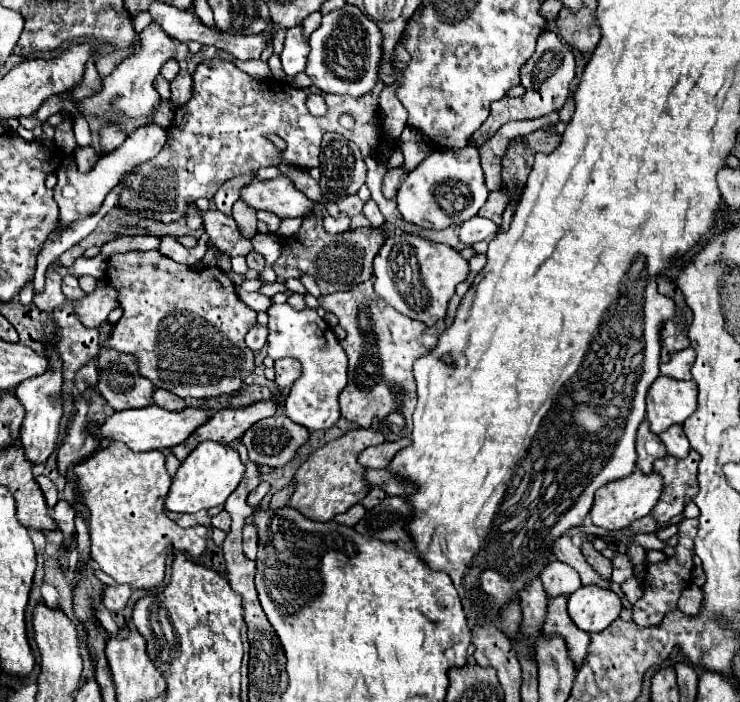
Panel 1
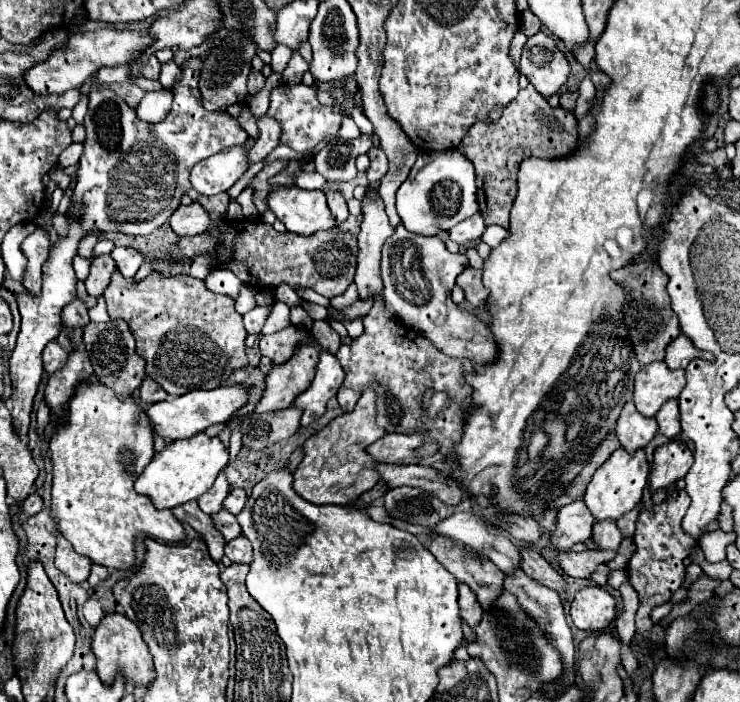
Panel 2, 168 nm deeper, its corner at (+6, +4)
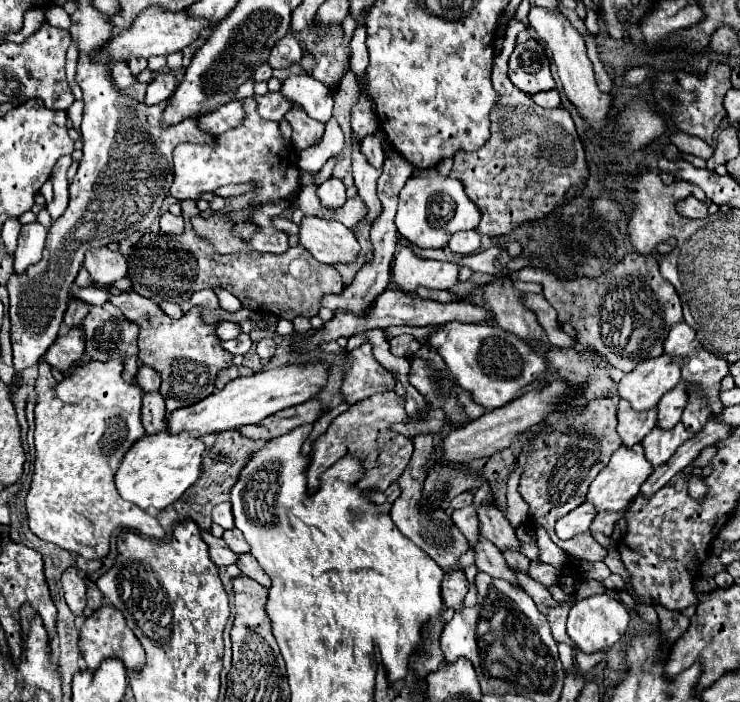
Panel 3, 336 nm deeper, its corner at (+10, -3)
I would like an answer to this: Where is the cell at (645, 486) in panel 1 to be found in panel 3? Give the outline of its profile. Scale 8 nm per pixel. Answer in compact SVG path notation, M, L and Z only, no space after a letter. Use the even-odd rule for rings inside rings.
M640 443L634 445L634 447L620 445L612 453L608 465L592 481L586 499L592 501L598 511L622 511L622 509L626 509L634 501L634 497L640 491L640 485L652 475L652 471L654 471L654 467L648 463L646 455L644 455L644 447Z

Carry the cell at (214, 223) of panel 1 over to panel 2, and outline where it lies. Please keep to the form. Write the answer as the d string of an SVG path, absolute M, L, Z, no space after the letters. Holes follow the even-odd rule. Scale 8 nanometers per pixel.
M194 202L190 206L180 206L172 214L170 226L178 236L202 234L210 226L210 214L206 214L206 210L202 210L202 206L198 206L198 202Z

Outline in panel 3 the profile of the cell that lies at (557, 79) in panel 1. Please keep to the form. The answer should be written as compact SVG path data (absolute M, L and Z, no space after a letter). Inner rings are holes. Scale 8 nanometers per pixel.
M528 39L526 43L514 47L508 61L508 79L524 93L554 89L550 61L536 39Z

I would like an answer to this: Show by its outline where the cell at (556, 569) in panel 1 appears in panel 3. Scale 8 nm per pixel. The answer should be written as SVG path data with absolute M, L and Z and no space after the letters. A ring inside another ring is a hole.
M584 501L580 507L576 507L574 511L570 511L568 515L564 515L556 523L556 535L558 537L574 537L578 533L588 531L594 515L596 515L594 505L590 505L590 501Z

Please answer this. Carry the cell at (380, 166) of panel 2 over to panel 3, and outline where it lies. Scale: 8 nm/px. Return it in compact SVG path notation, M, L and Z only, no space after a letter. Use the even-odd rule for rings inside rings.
M366 135L360 141L360 149L368 157L370 165L382 167L382 163L384 163L384 149L382 149L382 139L378 135Z

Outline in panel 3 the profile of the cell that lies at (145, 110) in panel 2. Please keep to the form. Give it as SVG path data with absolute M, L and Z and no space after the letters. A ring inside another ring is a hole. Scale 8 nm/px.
M160 73L150 85L148 85L148 93L146 93L146 105L156 105L166 101L176 89L176 77L172 73Z

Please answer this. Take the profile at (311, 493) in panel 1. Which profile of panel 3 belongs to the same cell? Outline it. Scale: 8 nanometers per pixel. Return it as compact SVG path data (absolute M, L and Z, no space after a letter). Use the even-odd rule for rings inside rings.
M394 391L388 393L376 393L370 395L358 403L354 403L348 411L344 411L342 415L338 415L328 431L324 435L320 435L314 443L314 451L312 451L312 461L308 465L308 489L310 493L318 489L320 485L320 475L334 465L338 459L342 459L346 453L352 451L360 451L364 455L362 465L366 465L366 475L360 481L360 489L378 489L378 491L386 491L388 485L398 479L402 475L402 471L406 469L412 451L414 451L414 443L410 437L394 433L390 427L394 423L406 423L406 411L404 411L404 397L398 397Z

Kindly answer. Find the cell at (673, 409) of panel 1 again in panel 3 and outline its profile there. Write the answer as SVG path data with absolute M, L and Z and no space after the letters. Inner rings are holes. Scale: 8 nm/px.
M662 353L662 357L646 359L638 363L634 371L622 377L618 383L618 393L638 411L652 409L658 405L664 393L680 383L680 369L682 361L674 361L666 353Z

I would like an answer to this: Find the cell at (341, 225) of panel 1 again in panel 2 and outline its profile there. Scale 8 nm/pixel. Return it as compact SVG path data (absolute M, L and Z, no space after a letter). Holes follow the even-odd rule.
M330 190L330 192L326 194L326 198L328 198L328 208L330 208L330 212L334 214L336 224L342 224L342 222L348 218L346 200L342 198L342 194L340 194L338 190Z

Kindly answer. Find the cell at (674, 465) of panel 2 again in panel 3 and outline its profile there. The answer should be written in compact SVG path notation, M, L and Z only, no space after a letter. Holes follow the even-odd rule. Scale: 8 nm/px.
M678 423L674 429L670 431L664 431L660 427L654 427L642 441L644 449L646 449L646 459L654 465L654 467L660 467L664 465L672 455L674 451L688 439L692 439L694 435L682 425Z

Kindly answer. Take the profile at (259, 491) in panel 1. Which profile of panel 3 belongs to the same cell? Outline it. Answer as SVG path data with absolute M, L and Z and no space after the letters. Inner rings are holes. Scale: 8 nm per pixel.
M218 503L212 509L212 521L224 529L234 529L234 517L232 517L232 509L230 503Z

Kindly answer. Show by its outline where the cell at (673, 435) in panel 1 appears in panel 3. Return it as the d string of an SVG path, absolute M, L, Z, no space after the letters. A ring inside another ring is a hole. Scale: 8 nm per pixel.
M680 381L674 389L670 389L658 403L658 427L660 429L672 429L682 415L682 409L686 409L686 383Z

